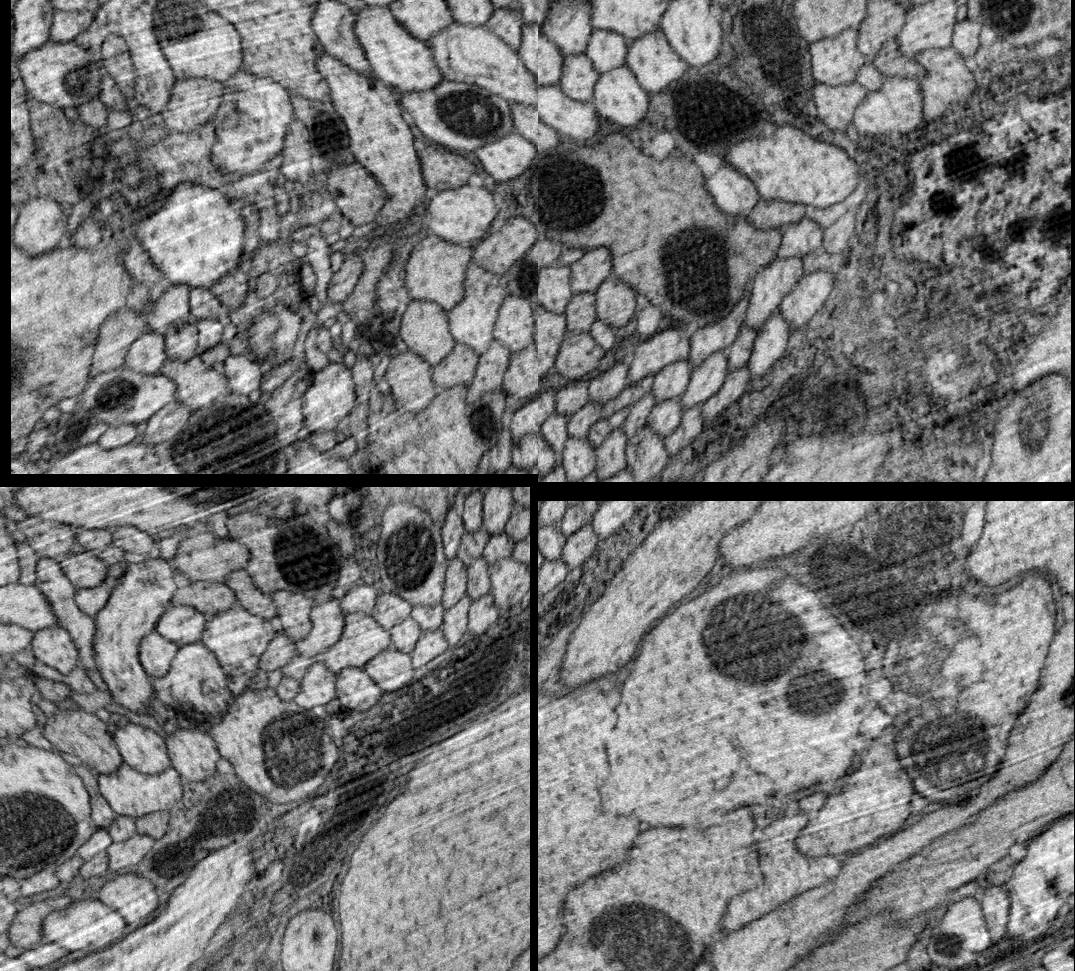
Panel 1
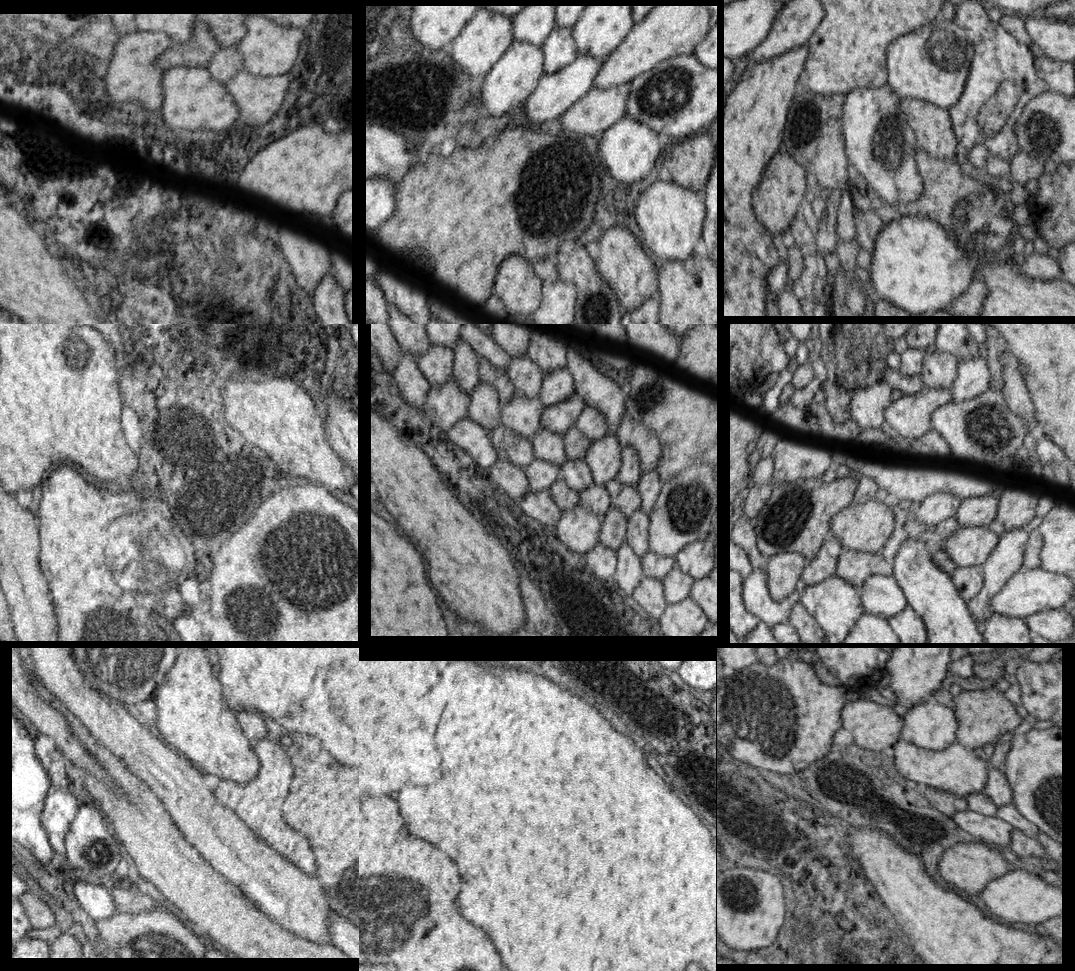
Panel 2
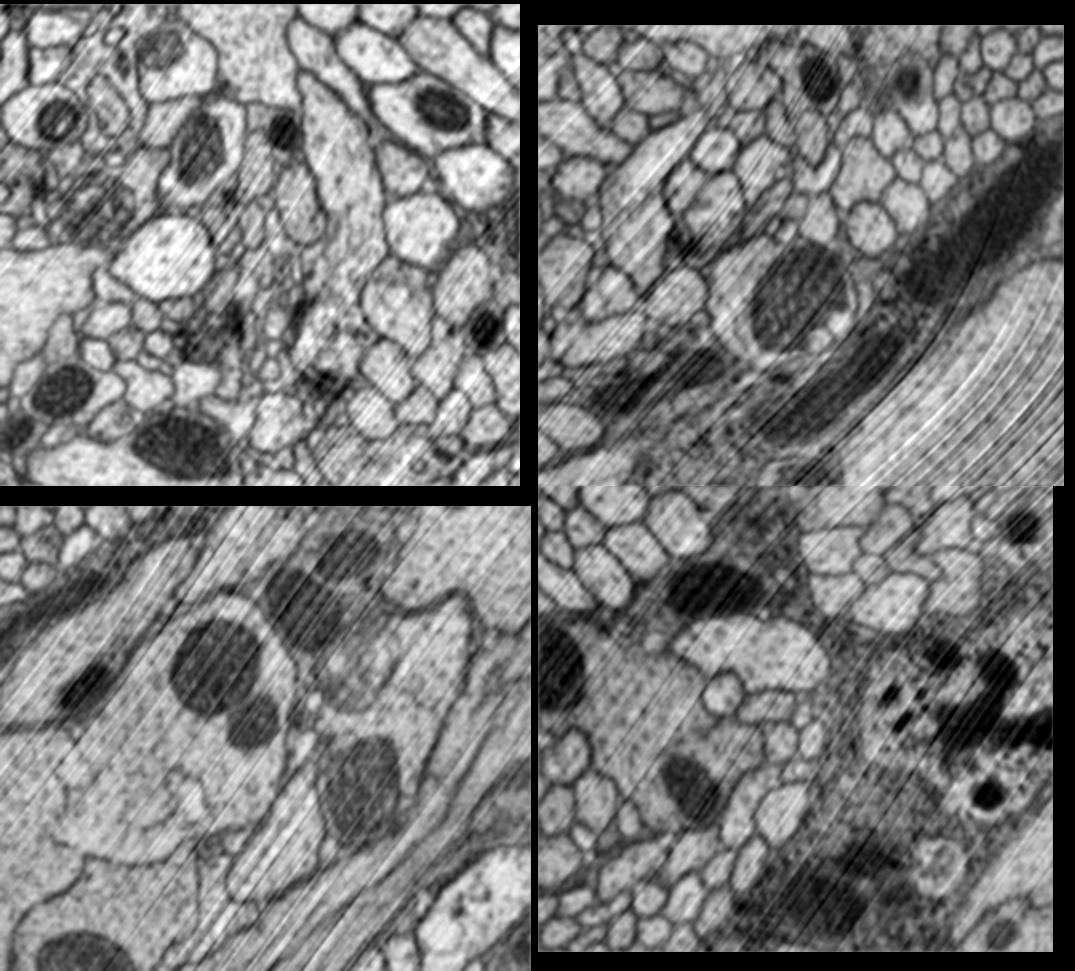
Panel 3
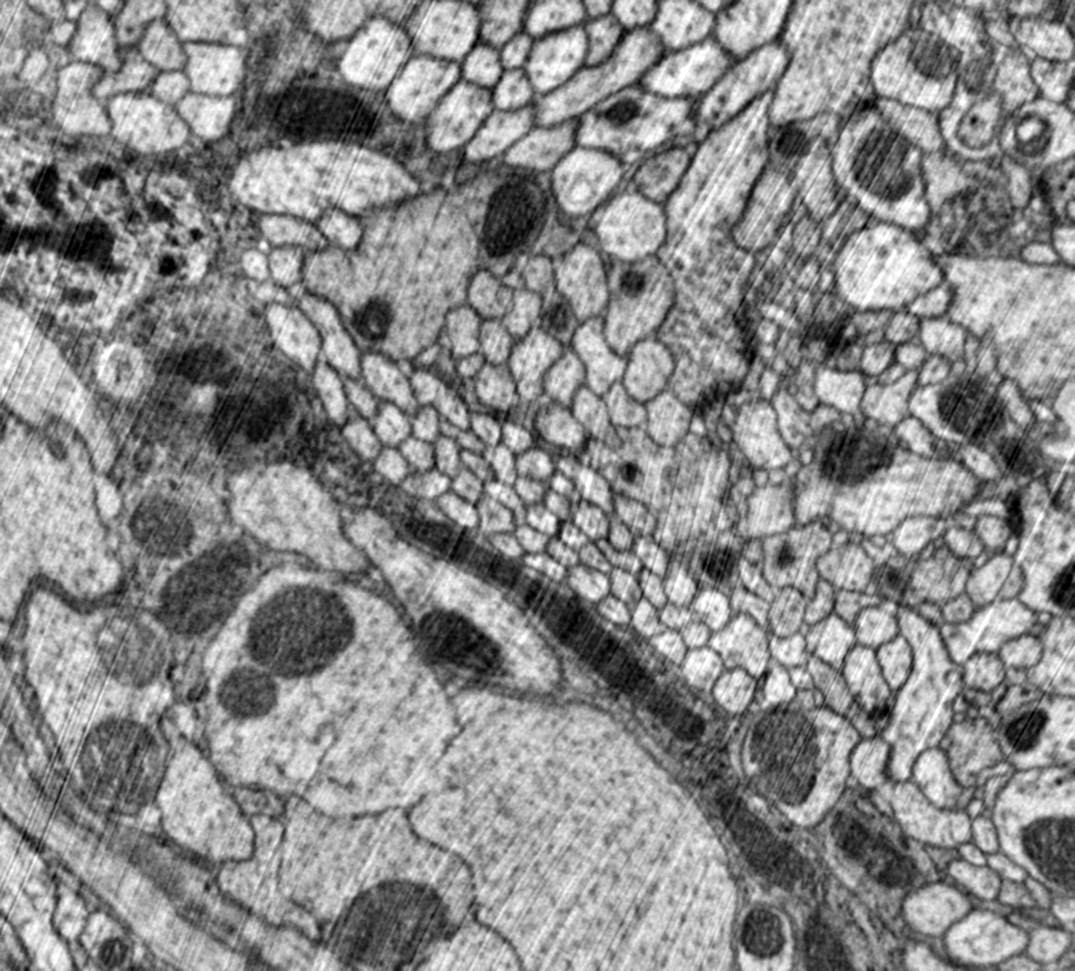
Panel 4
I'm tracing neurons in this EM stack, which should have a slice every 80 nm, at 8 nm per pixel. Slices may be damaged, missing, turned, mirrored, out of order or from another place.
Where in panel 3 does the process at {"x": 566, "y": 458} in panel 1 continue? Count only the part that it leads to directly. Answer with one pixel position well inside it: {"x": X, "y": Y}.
{"x": 32, "y": 515}

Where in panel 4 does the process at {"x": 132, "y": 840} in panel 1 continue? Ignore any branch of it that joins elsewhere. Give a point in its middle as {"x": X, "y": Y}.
{"x": 984, "y": 883}

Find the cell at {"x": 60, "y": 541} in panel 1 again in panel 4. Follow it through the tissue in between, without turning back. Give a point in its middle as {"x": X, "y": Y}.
{"x": 994, "y": 533}

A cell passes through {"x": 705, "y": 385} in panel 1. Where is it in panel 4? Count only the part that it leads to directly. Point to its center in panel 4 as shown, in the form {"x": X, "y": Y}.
{"x": 391, "y": 425}

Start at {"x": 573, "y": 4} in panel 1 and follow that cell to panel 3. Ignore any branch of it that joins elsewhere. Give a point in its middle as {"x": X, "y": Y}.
{"x": 550, "y": 513}

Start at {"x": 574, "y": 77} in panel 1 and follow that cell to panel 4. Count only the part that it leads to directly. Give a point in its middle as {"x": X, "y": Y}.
{"x": 513, "y": 90}

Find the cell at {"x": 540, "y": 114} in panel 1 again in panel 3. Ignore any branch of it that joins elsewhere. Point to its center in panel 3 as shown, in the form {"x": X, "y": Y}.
{"x": 559, "y": 584}

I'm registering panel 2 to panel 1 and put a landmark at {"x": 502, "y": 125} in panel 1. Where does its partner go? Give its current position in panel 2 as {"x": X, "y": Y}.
{"x": 643, "y": 100}

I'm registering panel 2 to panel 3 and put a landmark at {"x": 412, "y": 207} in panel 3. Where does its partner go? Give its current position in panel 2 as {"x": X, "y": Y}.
{"x": 677, "y": 200}

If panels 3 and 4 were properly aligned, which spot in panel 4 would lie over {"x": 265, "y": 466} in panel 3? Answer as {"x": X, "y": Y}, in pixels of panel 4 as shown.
{"x": 777, "y": 480}

